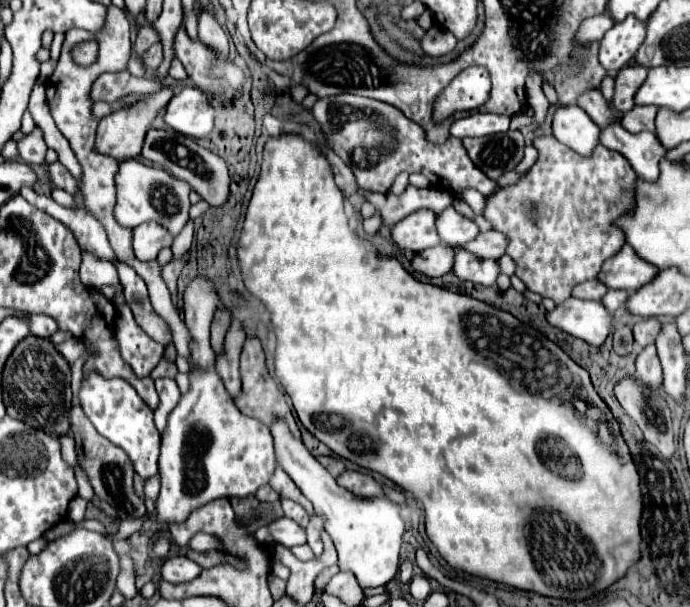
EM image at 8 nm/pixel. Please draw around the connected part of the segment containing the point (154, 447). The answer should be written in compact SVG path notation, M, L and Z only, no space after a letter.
M91 370L81 378L79 402L95 430L127 452L137 474L143 480L149 480L157 474L159 430L153 422L153 410L139 398L139 394L131 388L129 382L125 382L123 378L105 378L99 372Z

